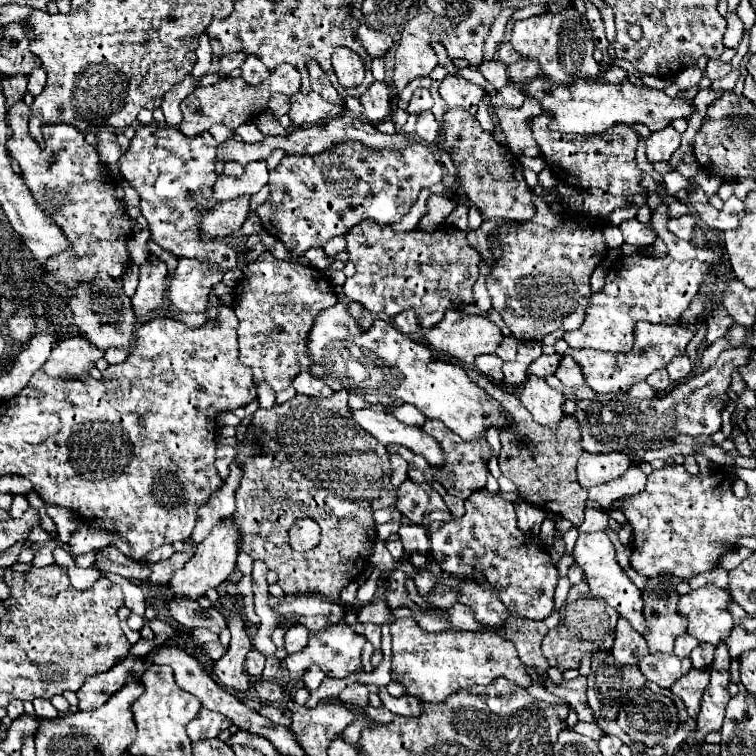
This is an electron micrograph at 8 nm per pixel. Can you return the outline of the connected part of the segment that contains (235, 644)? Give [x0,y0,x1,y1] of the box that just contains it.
[215,610,251,694]

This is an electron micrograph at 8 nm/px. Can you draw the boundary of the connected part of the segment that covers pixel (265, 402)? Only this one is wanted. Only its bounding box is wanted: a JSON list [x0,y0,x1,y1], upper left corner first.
[257,384,275,408]

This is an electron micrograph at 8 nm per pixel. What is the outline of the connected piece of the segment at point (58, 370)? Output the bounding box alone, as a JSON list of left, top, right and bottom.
[45,336,103,378]

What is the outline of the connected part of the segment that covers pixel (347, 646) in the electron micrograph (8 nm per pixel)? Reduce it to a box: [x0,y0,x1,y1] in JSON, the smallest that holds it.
[283,624,366,680]

